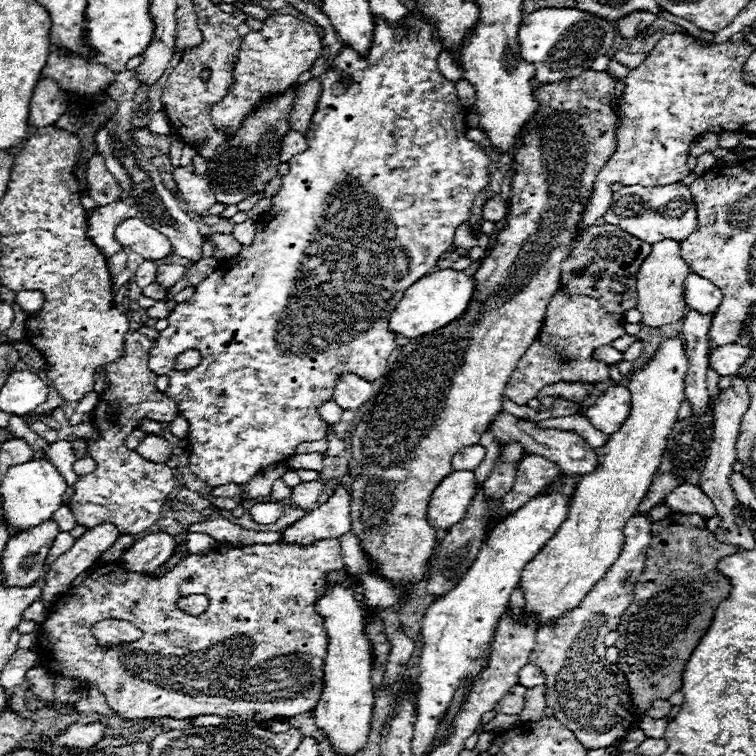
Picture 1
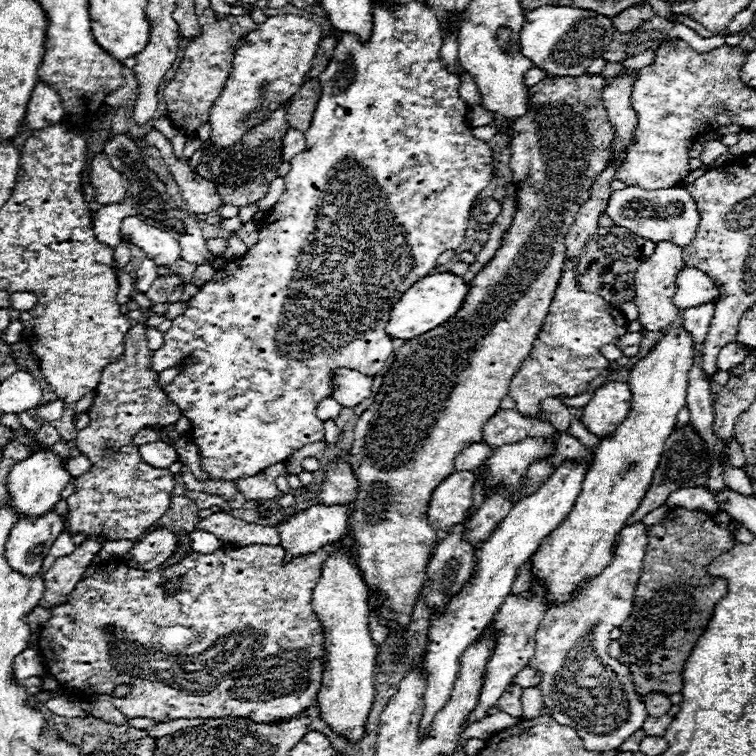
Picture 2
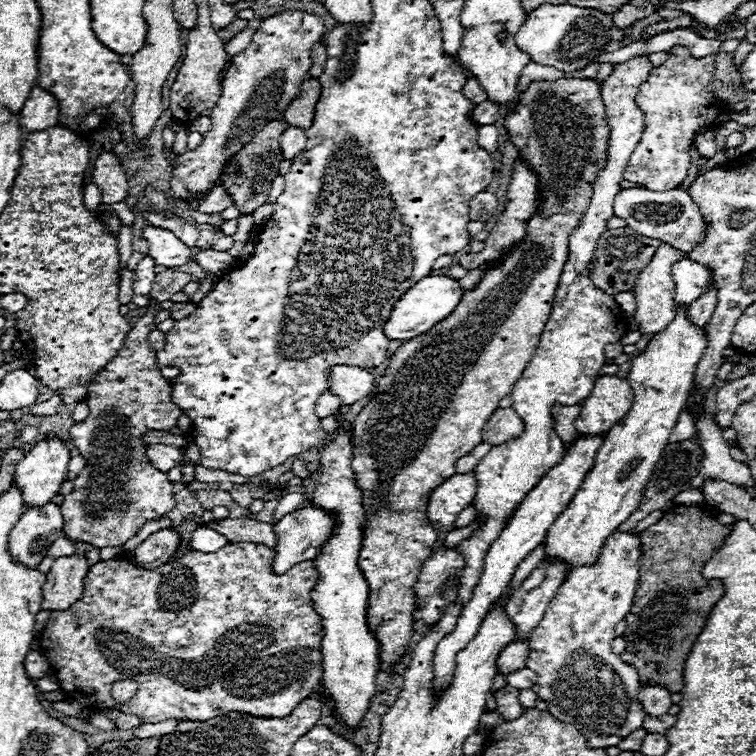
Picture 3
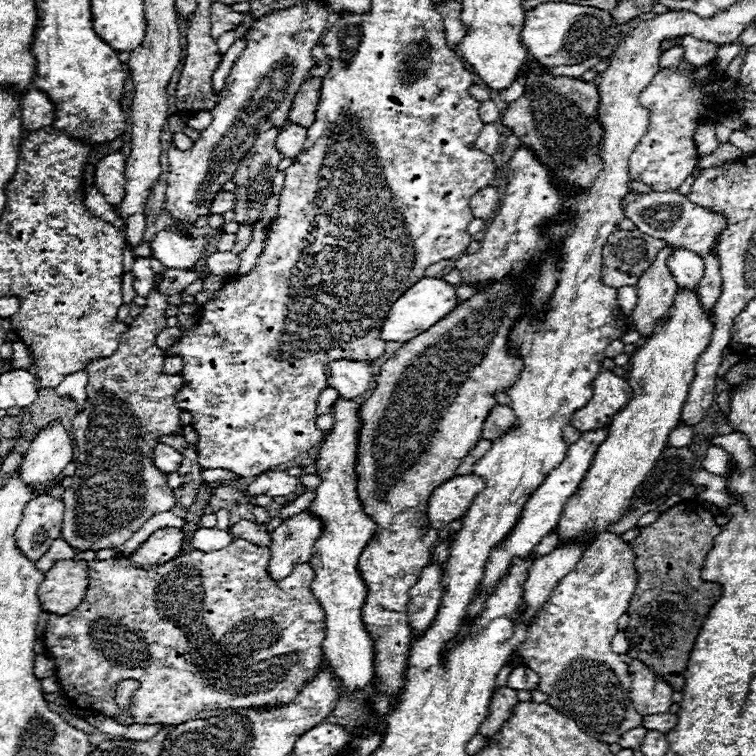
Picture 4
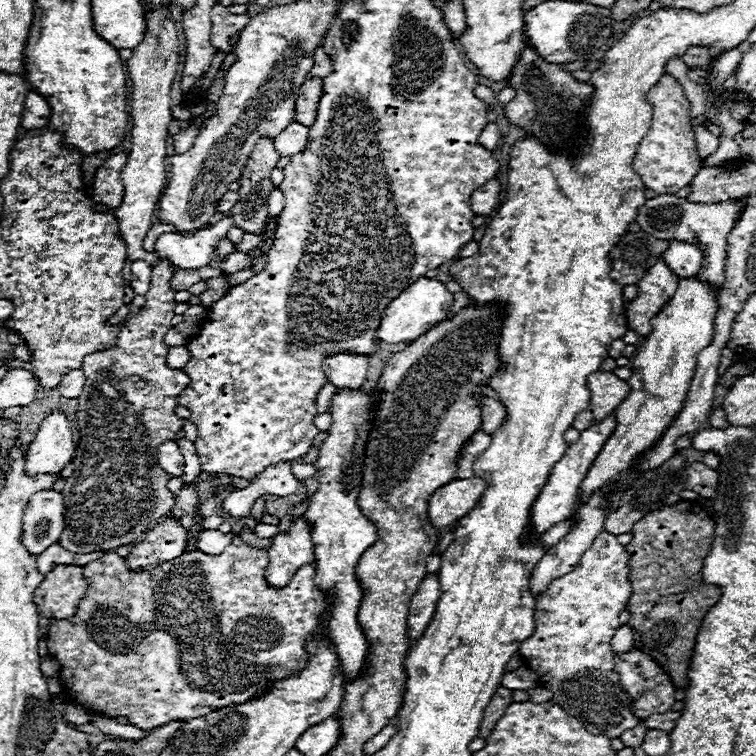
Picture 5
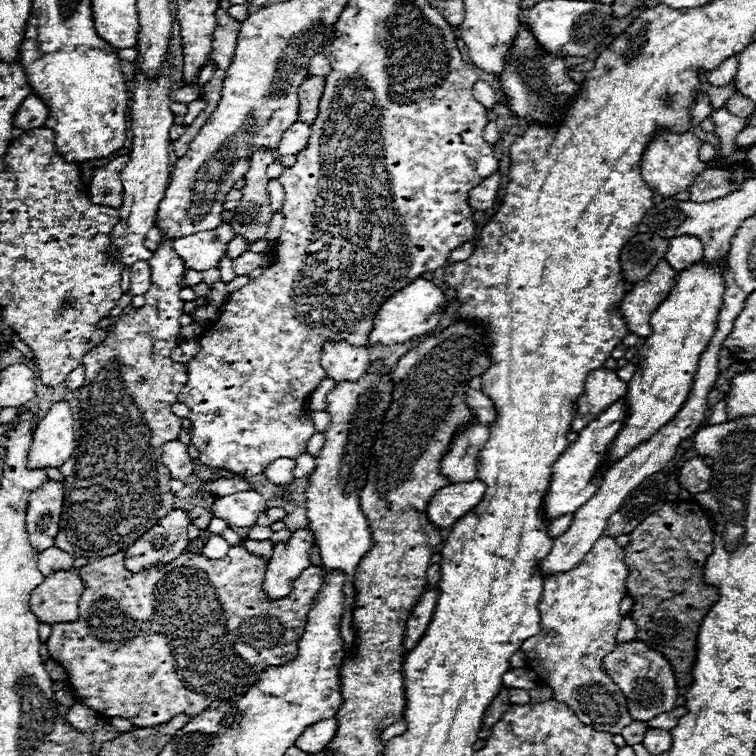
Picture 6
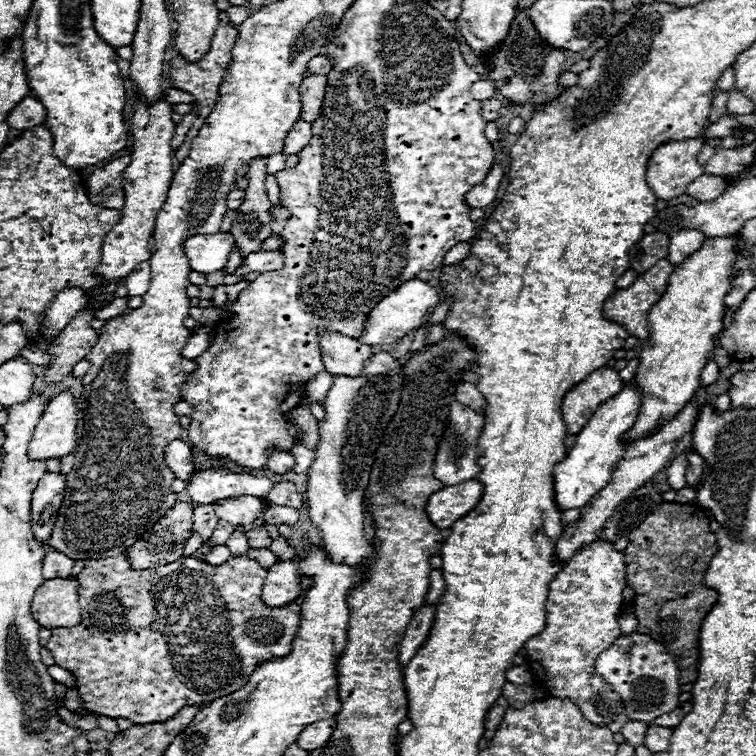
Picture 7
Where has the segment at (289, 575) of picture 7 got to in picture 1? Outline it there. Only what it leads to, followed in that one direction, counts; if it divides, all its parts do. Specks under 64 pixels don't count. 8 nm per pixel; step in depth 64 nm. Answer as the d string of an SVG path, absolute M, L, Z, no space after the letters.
M338 488L328 502L284 528L282 542L308 546L318 540L340 538L342 534L350 532L350 524L350 492Z

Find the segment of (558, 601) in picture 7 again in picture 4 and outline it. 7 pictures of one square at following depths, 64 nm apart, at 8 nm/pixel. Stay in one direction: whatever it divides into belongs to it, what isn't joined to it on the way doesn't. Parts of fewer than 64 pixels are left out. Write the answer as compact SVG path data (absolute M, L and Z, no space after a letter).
M602 532L584 552L580 564L556 584L530 624L528 640L516 650L522 664L540 676L538 690L550 696L548 704L576 720L584 732L608 744L618 742L622 732L642 724L642 716L630 700L628 668L610 650L610 640L618 632L616 622L626 614L634 590L636 568L630 546L620 536Z

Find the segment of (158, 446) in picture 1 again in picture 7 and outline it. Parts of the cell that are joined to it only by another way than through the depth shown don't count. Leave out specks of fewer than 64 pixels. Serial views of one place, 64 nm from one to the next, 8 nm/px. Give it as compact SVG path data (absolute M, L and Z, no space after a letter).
M172 440L166 446L164 454L166 454L164 460L166 460L168 468L174 472L174 476L180 480L188 480L188 476L192 474L192 468L194 468L190 446L182 440Z

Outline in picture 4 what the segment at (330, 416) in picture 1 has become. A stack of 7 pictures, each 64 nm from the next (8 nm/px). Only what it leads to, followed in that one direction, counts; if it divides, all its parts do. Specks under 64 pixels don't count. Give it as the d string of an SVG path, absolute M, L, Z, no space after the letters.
M326 386L322 392L320 392L320 398L318 398L318 406L316 406L316 414L330 414L336 398L340 398L340 394L332 388L332 386Z

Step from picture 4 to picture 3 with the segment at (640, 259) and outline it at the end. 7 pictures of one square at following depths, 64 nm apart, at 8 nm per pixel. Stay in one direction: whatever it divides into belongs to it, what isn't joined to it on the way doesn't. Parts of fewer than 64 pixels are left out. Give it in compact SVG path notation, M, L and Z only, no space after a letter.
M618 228L618 230L606 230L604 236L600 236L600 244L596 246L596 256L592 260L592 280L598 284L598 288L604 288L604 292L612 292L616 296L618 292L632 290L636 284L636 278L644 266L652 260L656 250L660 248L660 240L642 236L634 232L632 228Z

